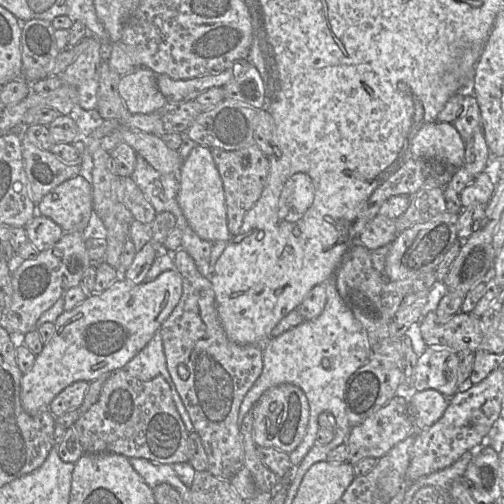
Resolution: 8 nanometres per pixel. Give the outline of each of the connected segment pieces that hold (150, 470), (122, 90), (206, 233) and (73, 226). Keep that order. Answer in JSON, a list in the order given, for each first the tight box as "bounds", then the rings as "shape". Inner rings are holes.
[{"bounds":[129,458,192,502],"shape":[[[129,458],[129,461],[150,488],[154,489],[161,483],[167,483],[182,491],[184,502],[192,501],[190,488],[179,479],[172,465],[156,463],[143,458]]]},{"bounds":[118,67,167,114],"shape":[[[145,67],[121,77],[118,91],[132,114],[160,113],[167,103],[156,78],[157,75]]]},{"bounds":[177,144,232,243],"shape":[[[197,144],[182,161],[179,173],[177,200],[192,230],[201,238],[212,243],[228,242],[232,235],[227,224],[227,211],[223,182],[213,160],[211,149]]]},{"bounds":[36,174,93,233],"shape":[[[80,174],[70,178],[47,193],[36,205],[37,214],[50,218],[64,232],[83,233],[93,213],[92,185]]]}]

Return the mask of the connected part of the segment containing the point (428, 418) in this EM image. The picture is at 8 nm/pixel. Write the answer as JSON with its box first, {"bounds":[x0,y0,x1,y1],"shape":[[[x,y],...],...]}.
{"bounds":[409,390,448,431],"shape":[[[435,390],[413,391],[409,398],[412,419],[417,431],[429,428],[444,414],[448,399]]]}

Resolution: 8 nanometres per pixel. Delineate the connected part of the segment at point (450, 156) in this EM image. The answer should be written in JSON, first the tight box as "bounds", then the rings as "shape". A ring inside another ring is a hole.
{"bounds":[410,122,465,168],"shape":[[[448,122],[423,125],[412,139],[410,149],[415,157],[435,159],[451,168],[462,167],[465,159],[465,141]]]}

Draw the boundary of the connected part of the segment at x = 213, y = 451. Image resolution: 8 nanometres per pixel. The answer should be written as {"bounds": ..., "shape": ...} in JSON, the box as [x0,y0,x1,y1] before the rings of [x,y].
{"bounds":[159,249,263,481],"shape":[[[184,249],[172,254],[182,277],[182,295],[159,329],[167,369],[205,449],[207,471],[230,481],[244,466],[238,414],[244,396],[262,372],[263,344],[240,345],[231,341],[219,319],[210,279],[198,271]]]}

